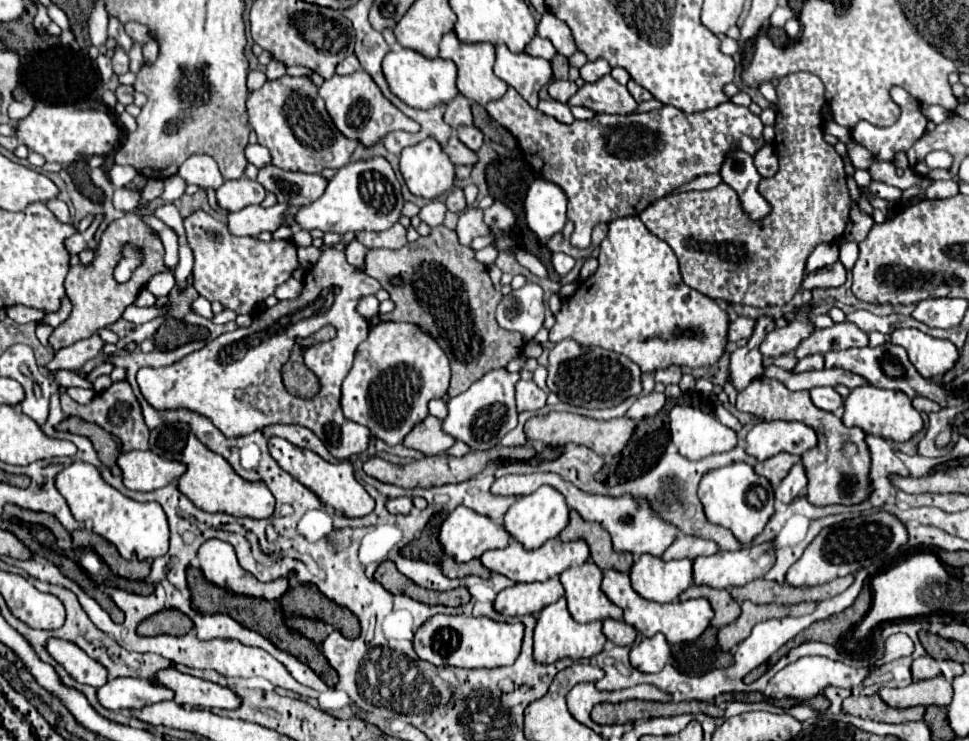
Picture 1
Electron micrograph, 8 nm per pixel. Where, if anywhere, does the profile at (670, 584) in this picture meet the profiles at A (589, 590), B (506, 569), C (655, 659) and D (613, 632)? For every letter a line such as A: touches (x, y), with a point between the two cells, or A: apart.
A: apart
B: apart
C: apart
D: apart

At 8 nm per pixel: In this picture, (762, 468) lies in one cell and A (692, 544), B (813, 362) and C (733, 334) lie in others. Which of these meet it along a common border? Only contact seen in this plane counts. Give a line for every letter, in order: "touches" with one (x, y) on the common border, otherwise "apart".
A: apart
B: apart
C: apart

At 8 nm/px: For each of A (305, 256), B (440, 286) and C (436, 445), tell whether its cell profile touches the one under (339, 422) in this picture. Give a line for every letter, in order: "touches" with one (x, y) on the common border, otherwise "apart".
A: touches (315, 263)
B: touches (373, 278)
C: apart

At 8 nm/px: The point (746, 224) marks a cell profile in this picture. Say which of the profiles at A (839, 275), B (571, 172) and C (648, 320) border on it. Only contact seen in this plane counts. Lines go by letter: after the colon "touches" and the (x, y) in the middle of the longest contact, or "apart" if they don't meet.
A: touches (802, 281)
B: touches (652, 202)
C: touches (677, 262)

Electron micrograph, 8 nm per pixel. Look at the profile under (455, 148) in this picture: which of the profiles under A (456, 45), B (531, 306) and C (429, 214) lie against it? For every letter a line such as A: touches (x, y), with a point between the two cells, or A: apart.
A: apart
B: apart
C: apart

